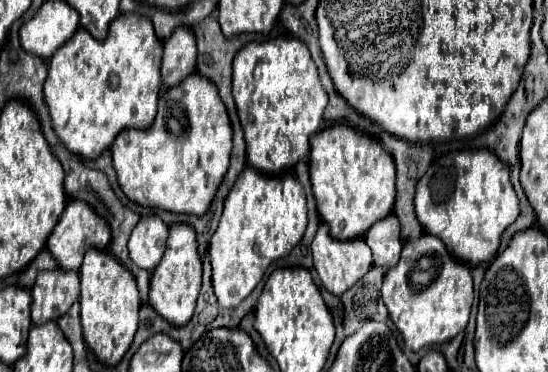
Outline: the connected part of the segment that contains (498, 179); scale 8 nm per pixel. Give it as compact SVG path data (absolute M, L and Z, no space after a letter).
M490 150L458 152L436 160L420 180L414 204L424 232L438 236L448 252L470 268L496 254L502 232L520 214L508 166Z

